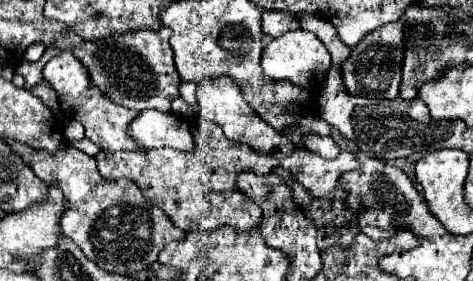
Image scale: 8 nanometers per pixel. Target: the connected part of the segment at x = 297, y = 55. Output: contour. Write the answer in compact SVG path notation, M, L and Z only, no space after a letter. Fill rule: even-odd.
M295 30L271 40L263 48L261 66L263 66L263 74L271 80L289 80L301 88L319 88L331 66L331 56L323 46L323 42L313 32Z

